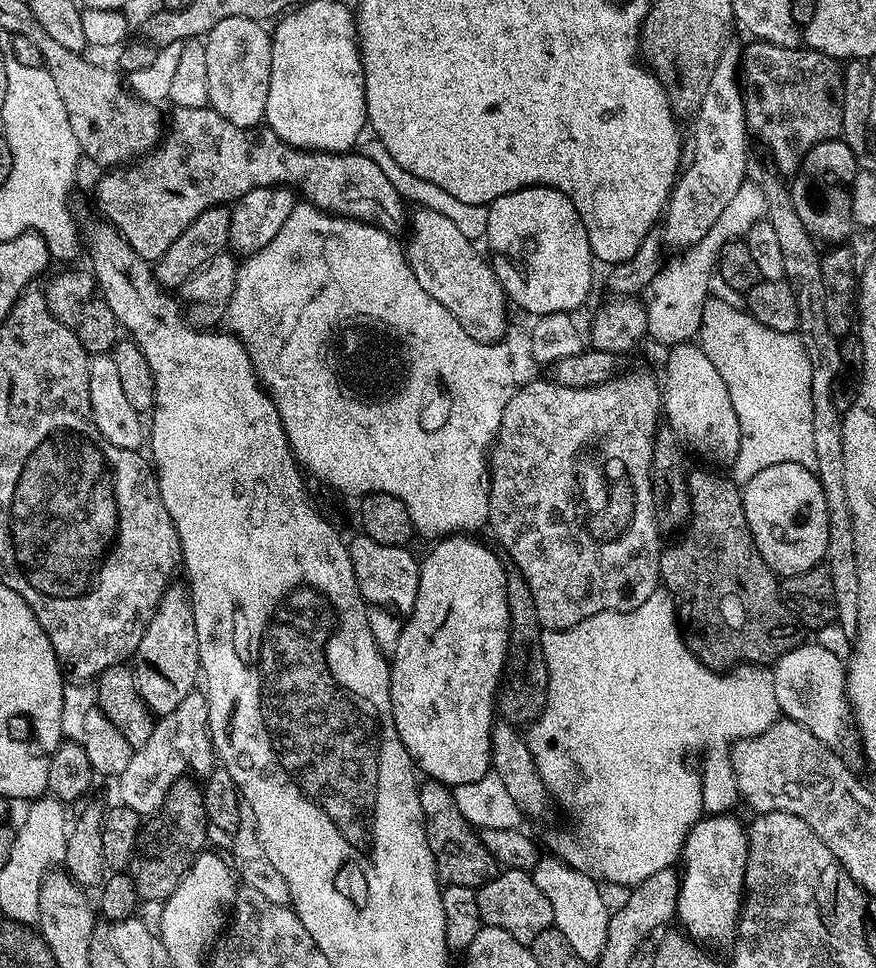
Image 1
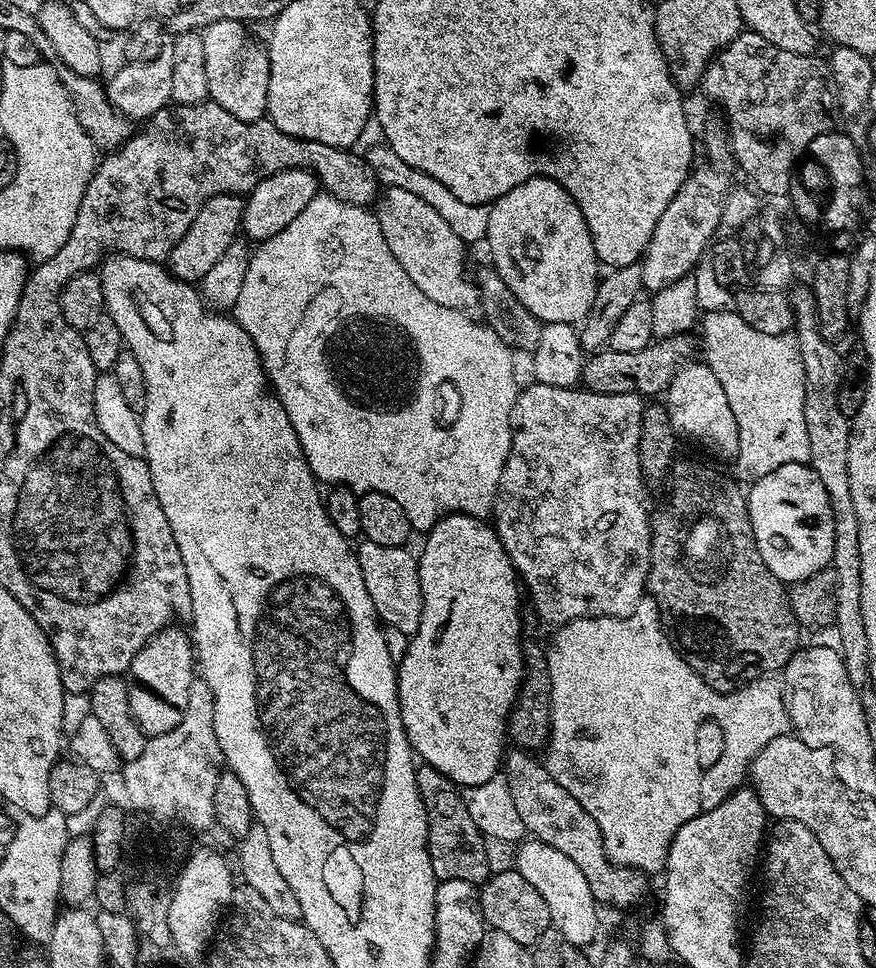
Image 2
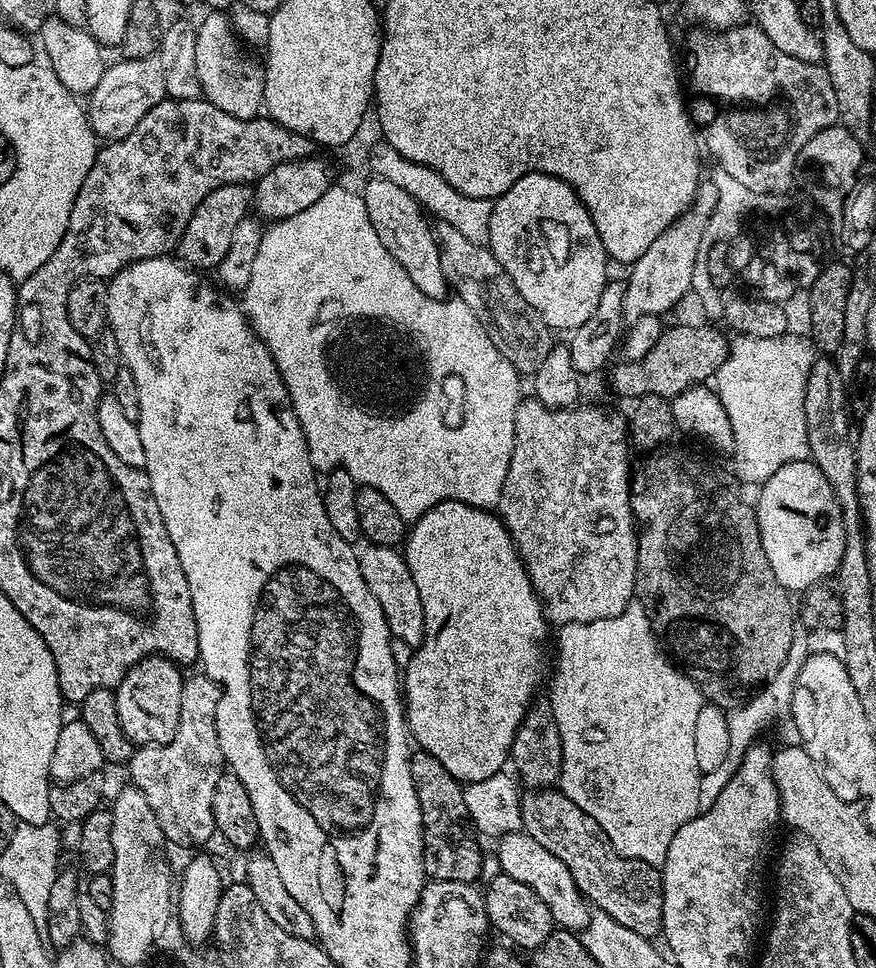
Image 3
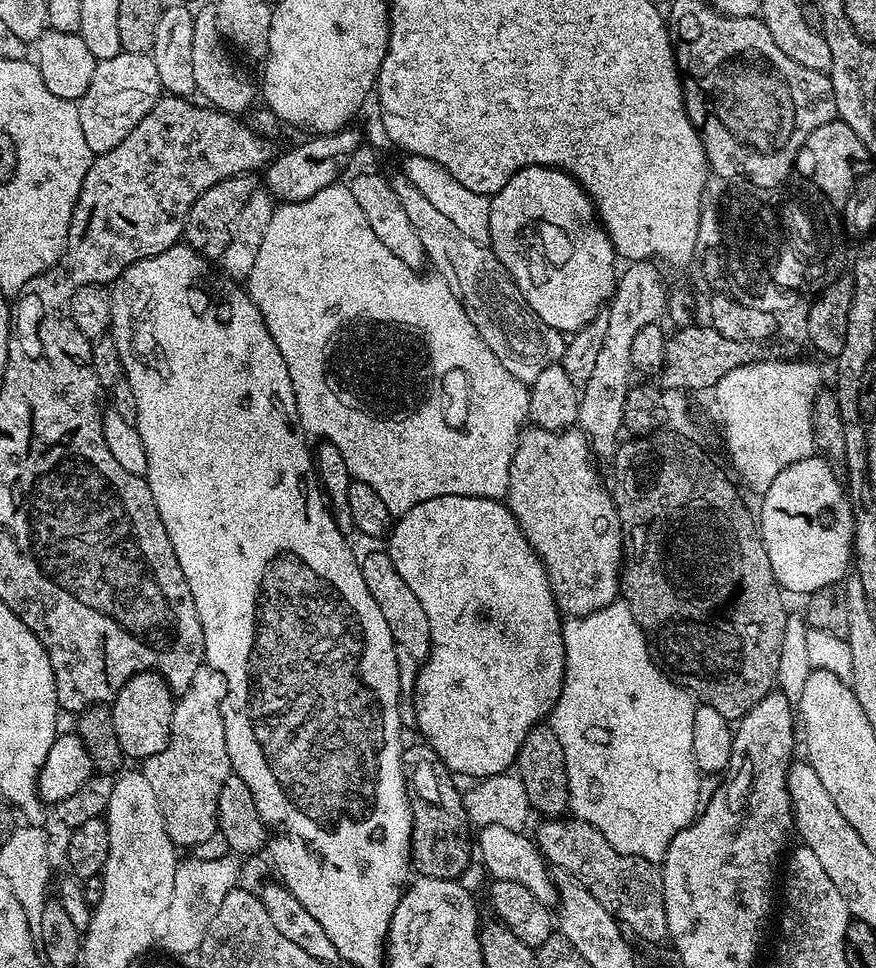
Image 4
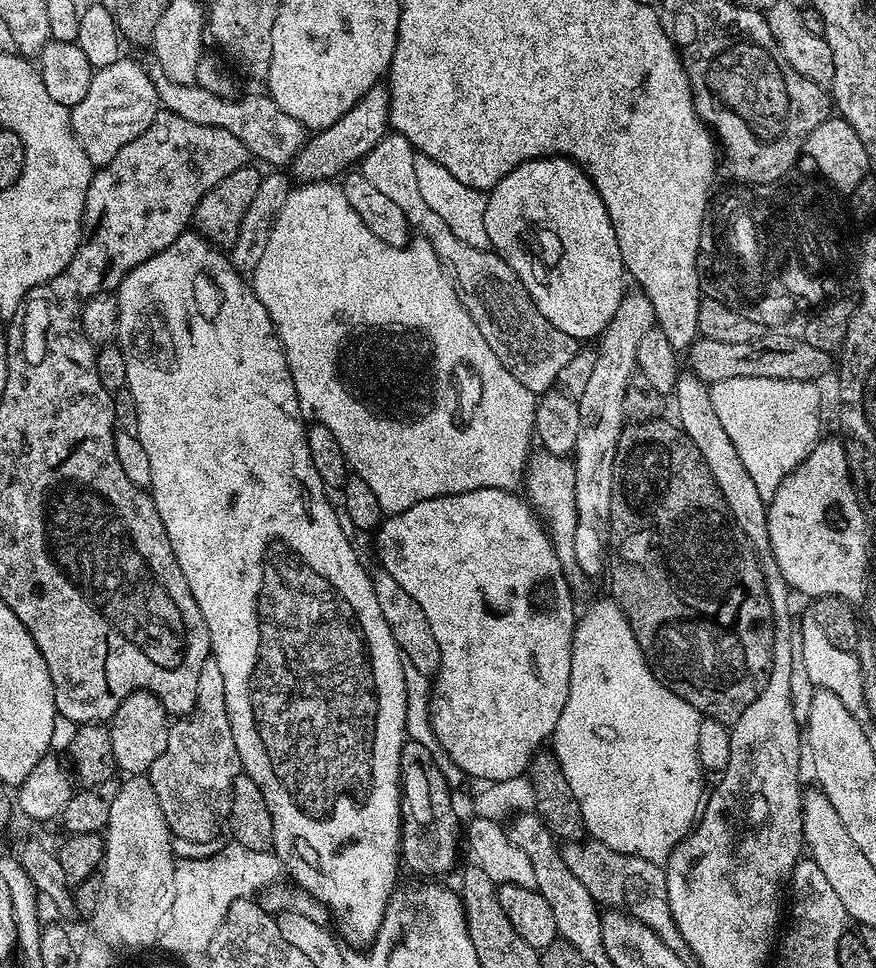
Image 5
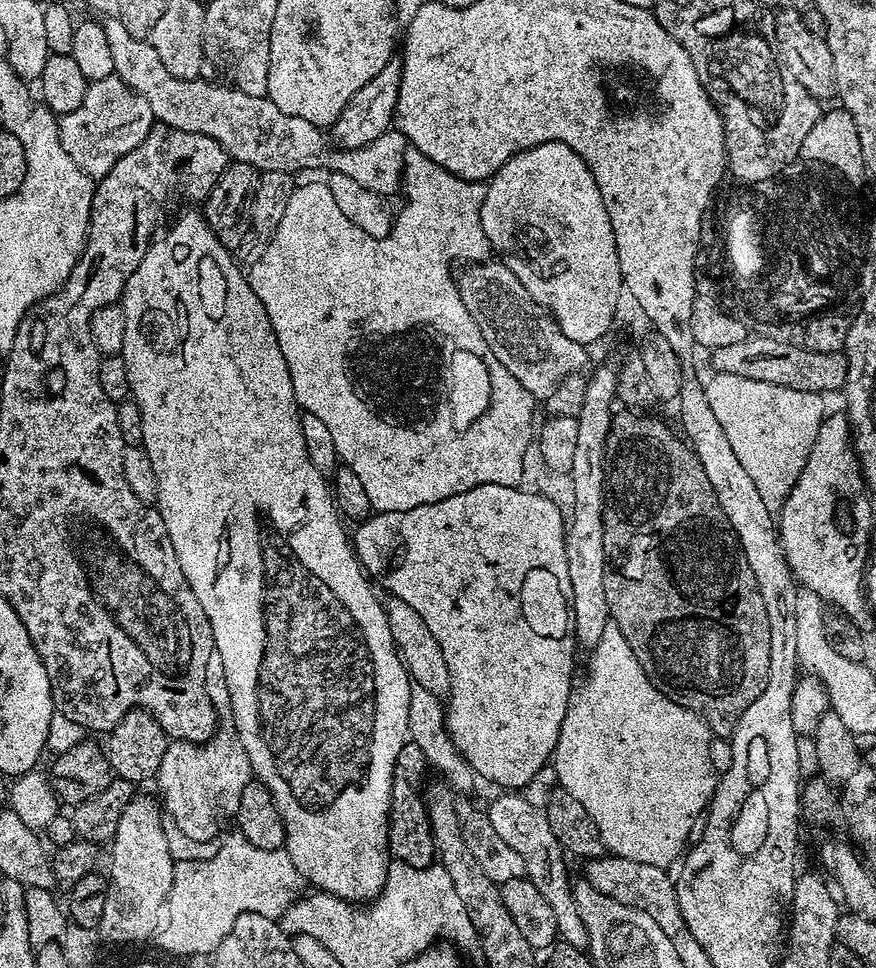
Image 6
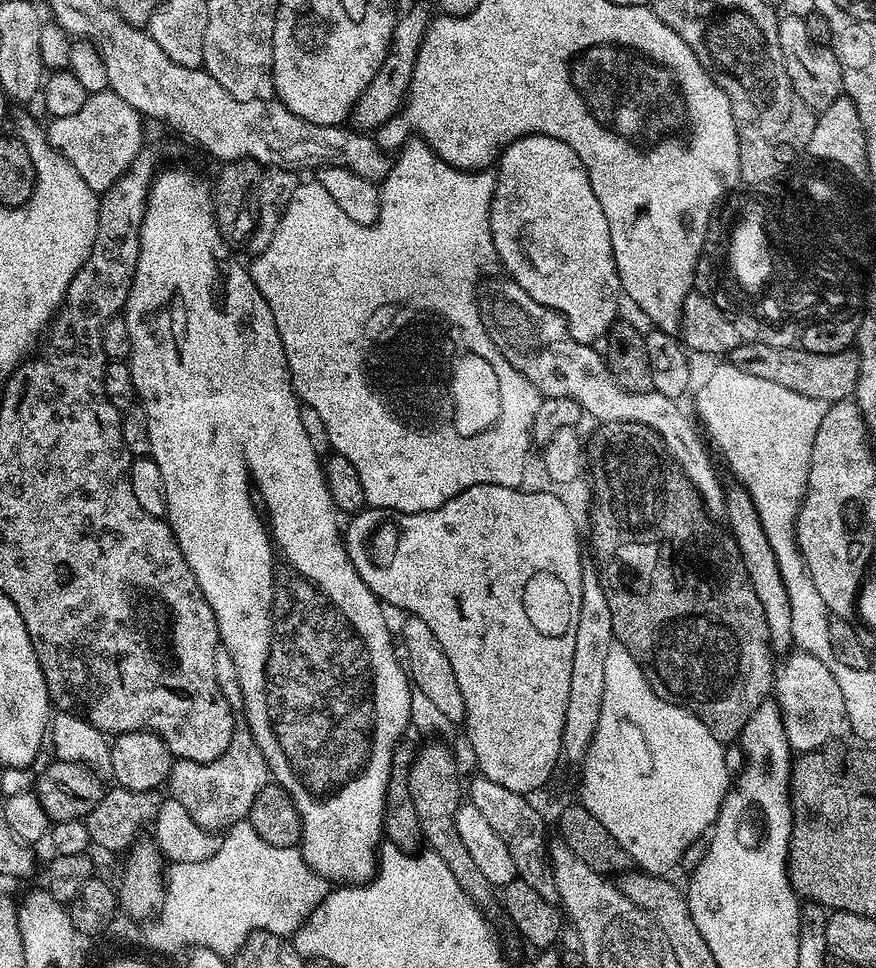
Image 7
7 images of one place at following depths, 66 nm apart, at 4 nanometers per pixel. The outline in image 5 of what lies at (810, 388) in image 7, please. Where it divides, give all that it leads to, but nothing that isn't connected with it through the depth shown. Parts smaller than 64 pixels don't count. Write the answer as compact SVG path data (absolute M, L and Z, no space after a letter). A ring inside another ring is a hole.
M768 330L750 342L714 342L697 338L692 347L687 349L687 367L692 370L702 381L715 382L726 378L782 378L783 380L810 380L823 381L823 376L833 371L833 353L826 350L814 350L810 342L806 342L799 335L787 336L784 330Z

